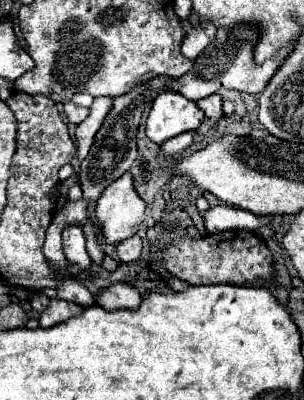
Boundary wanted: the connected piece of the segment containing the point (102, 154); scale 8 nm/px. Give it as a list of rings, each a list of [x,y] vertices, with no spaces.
[[[142,83],[140,87],[132,89],[130,93],[122,95],[122,97],[116,97],[114,99],[114,107],[112,111],[108,113],[108,117],[104,119],[100,131],[96,133],[96,139],[94,139],[94,145],[88,153],[88,157],[82,161],[80,165],[80,187],[82,187],[82,193],[84,193],[84,203],[86,205],[92,205],[98,201],[98,197],[102,195],[102,191],[112,183],[116,181],[118,177],[122,177],[130,165],[134,163],[138,151],[136,151],[136,129],[140,125],[140,117],[142,117],[142,91],[144,91],[146,83]]]

